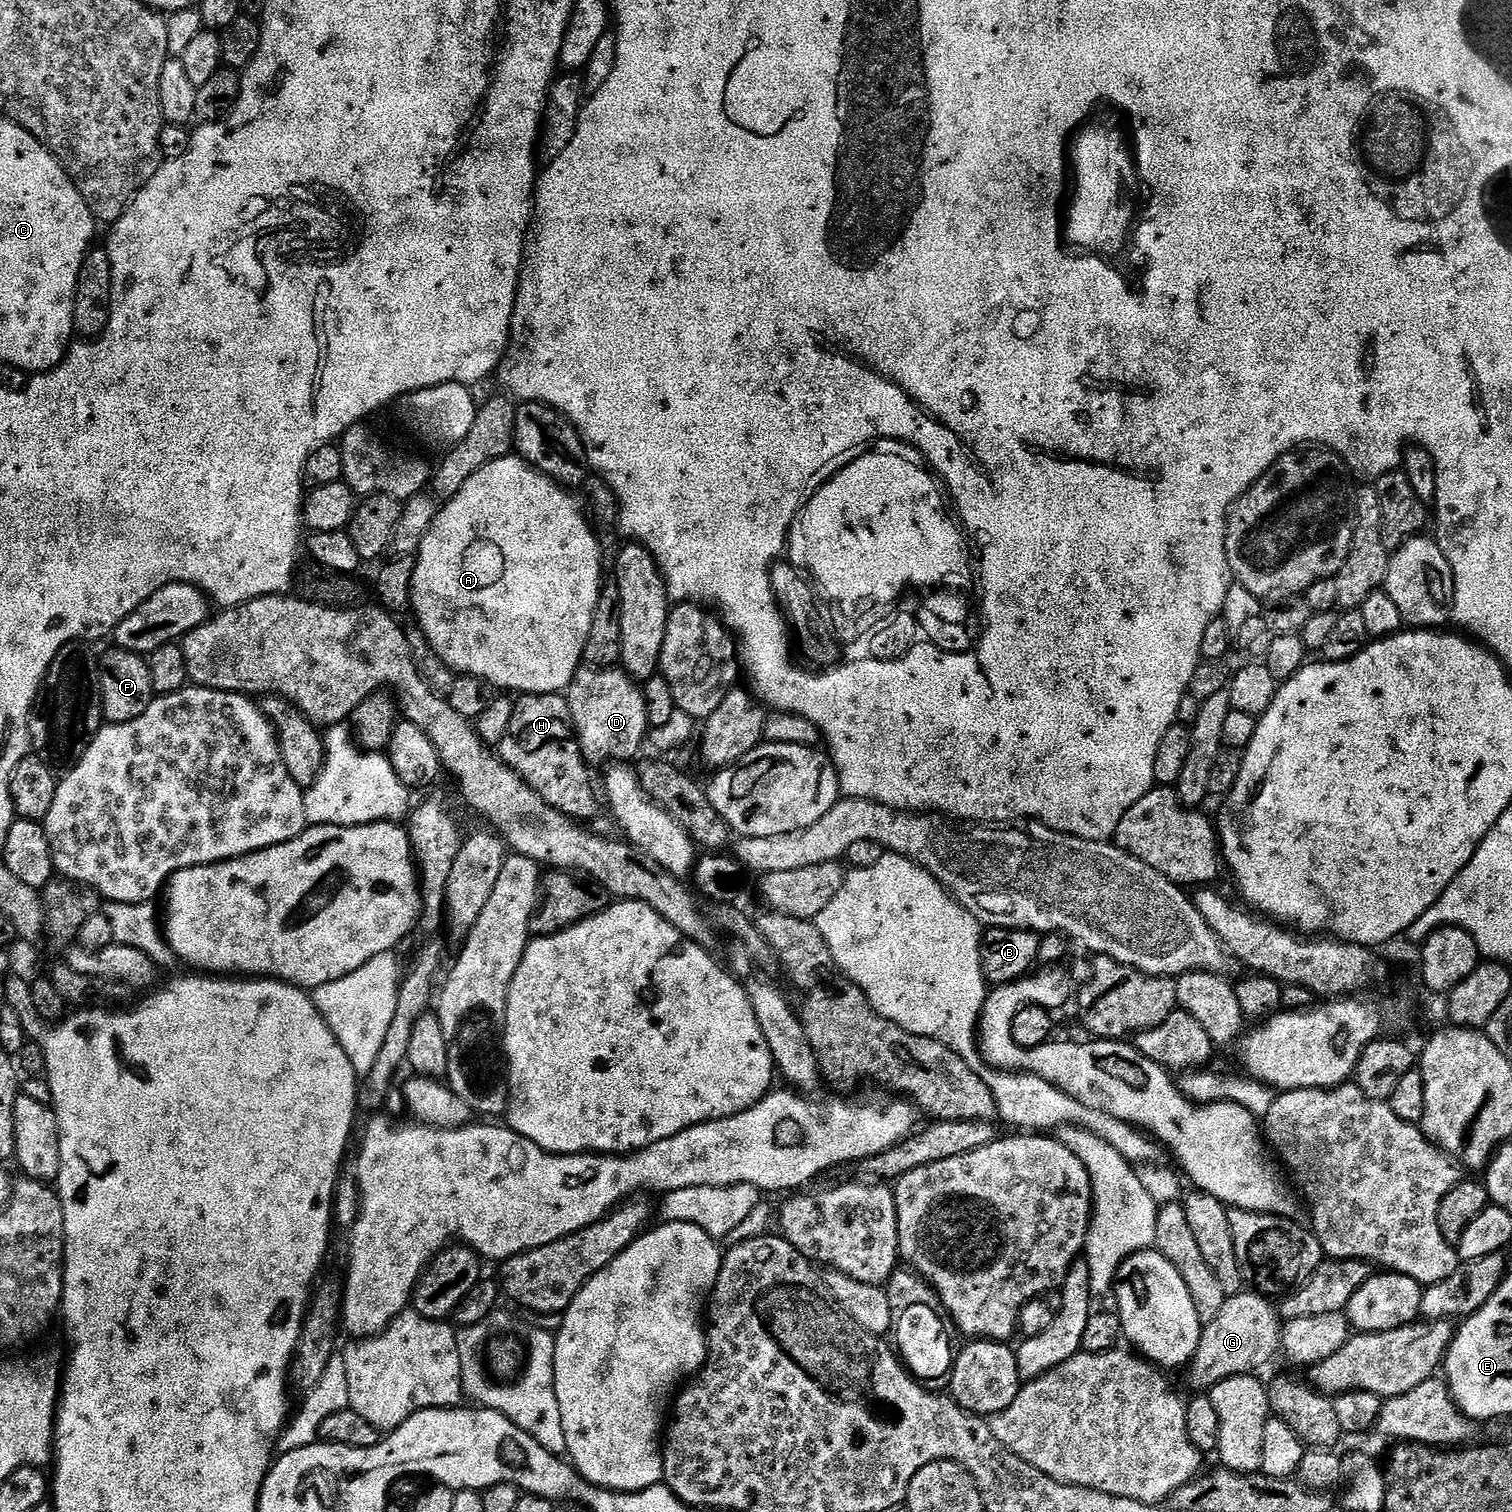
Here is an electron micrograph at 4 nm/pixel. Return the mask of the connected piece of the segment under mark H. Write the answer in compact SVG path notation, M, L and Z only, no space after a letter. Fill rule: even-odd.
M521 695L515 701L509 729L498 745L498 755L506 762L506 766L517 772L547 804L557 808L562 815L569 816L577 822L589 822L588 820L599 814L600 804L596 801L596 792L592 789L592 776L588 773L590 765L584 758L580 741L576 739L576 729L572 727L572 711L563 695Z

